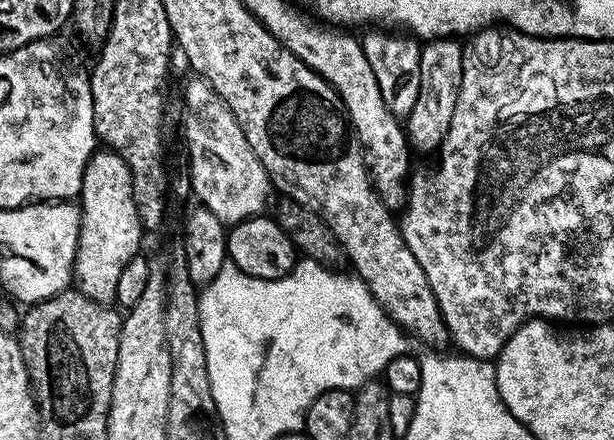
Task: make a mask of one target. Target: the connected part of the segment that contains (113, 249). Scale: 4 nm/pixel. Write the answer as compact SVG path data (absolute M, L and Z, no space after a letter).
M104 148L92 155L84 169L84 179L78 199L80 205L80 236L76 259L72 265L75 289L95 302L116 302L118 280L122 268L130 264L135 254L141 253L140 241L146 237L138 208L134 202L132 173L122 160Z

